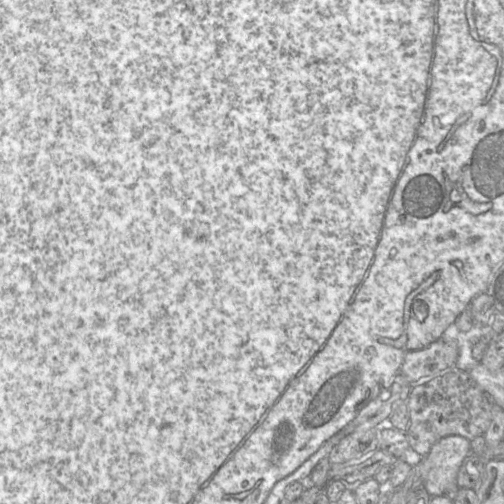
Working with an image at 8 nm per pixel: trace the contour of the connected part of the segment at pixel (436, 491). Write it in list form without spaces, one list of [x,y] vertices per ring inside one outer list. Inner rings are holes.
[[[449,435],[439,439],[425,459],[425,480],[423,487],[433,496],[441,496],[444,491],[456,483],[458,471],[464,459],[471,453],[470,440],[460,435]]]

